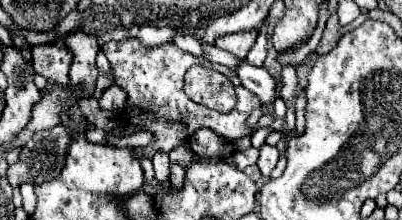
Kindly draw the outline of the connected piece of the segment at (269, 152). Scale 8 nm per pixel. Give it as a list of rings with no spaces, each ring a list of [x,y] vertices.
[[[267,143],[263,147],[259,147],[259,161],[257,161],[257,165],[259,165],[263,177],[271,175],[271,171],[277,165],[277,161],[279,161],[279,149],[277,147],[271,147]]]

